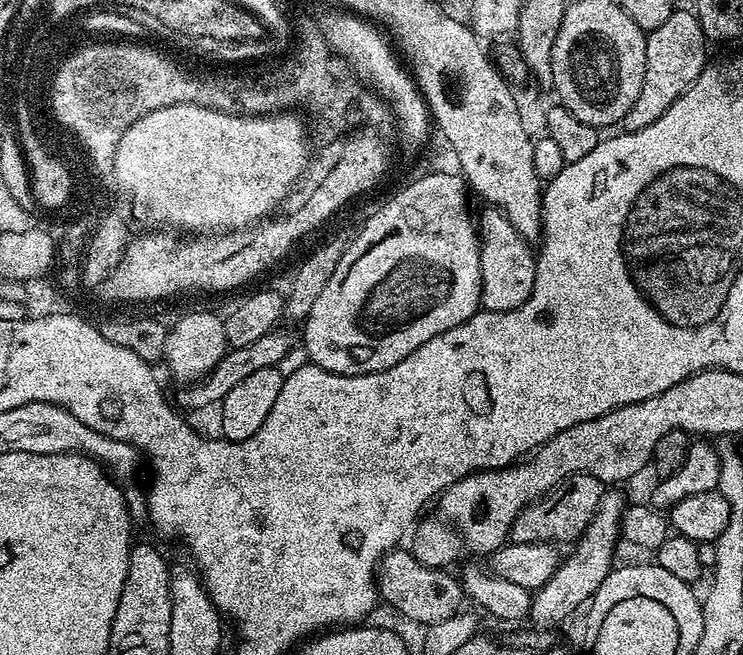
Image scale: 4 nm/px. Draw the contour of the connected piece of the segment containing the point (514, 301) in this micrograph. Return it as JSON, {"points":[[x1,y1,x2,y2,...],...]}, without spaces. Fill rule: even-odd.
{"points":[[484,208,485,212,478,216,480,234,480,265,482,266,482,290,480,302,485,312,505,312,522,306,530,298,530,290,534,290,534,274,536,273,536,256,529,241,524,240,514,226,498,208]]}

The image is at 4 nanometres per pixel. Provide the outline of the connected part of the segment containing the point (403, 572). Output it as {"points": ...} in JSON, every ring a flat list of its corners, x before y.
{"points":[[397,546,392,551,386,553,380,564,376,567,376,590,381,601,384,600,397,612,400,616,405,616,408,620,413,620,416,624,429,626,442,622,444,619,450,618,452,615,461,611,462,605,465,603,466,597,459,579,452,577,451,571,443,568,427,568,424,564,419,564,413,558,411,551,407,547]]}

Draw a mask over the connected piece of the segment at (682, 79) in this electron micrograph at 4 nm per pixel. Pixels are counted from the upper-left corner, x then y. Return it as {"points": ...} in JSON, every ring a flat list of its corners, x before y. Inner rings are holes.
{"points":[[674,10,658,30,647,33,646,42,646,78,642,82,642,91,638,94,638,102,630,106,626,118,622,122,623,131,637,132,650,122,658,122,680,95,702,74,709,59,704,39,704,31,698,22,695,11,680,12]]}

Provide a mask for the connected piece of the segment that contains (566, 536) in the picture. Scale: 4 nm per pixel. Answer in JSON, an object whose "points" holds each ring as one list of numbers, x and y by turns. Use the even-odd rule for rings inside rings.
{"points":[[586,474,567,476,561,484,554,486,545,496,527,504,512,524,511,539,518,544,550,544,571,545,580,539,586,530,590,518,598,510,598,502,602,502,606,486,598,478,590,478]]}

